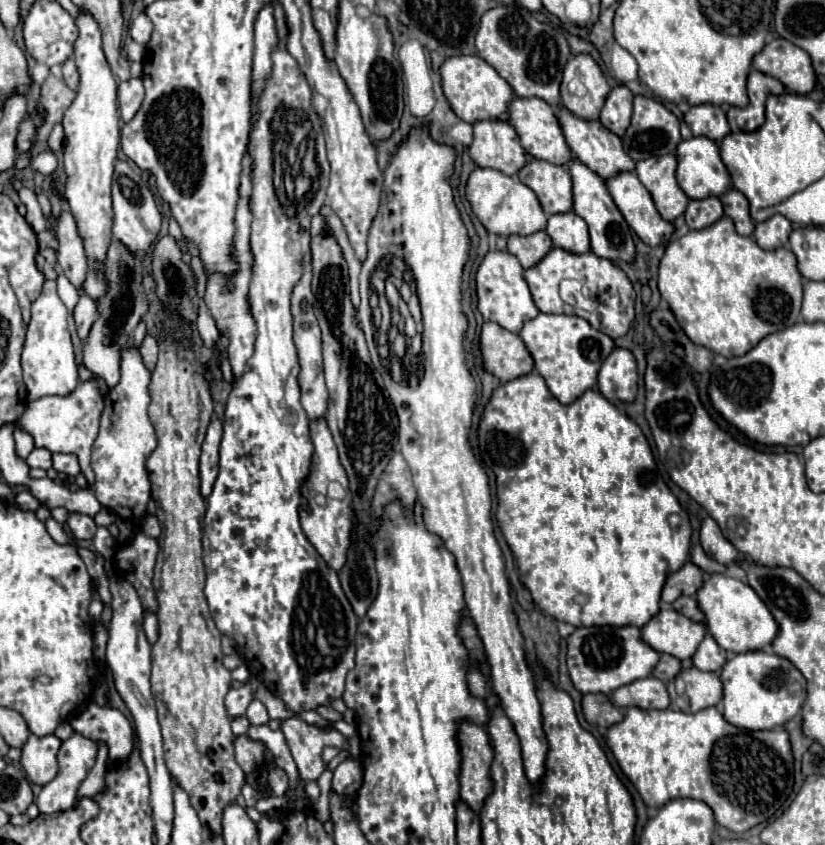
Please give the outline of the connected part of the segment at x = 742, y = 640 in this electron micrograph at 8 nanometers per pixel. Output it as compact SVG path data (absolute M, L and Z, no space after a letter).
M725 574L707 576L705 584L697 592L697 602L699 608L705 612L707 630L717 640L717 644L727 652L741 654L749 650L763 650L771 646L779 632L779 626L769 608L765 606L765 602L761 602L761 598L749 584L737 578L729 578Z

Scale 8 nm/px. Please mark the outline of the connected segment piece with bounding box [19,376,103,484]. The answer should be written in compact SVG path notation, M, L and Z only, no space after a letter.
M97 376L77 384L69 396L45 396L35 402L29 402L23 418L19 420L21 428L35 438L37 448L47 448L51 452L71 452L79 456L81 468L89 484L93 484L93 470L89 468L91 446L99 432L99 418L103 410L103 396L97 386Z

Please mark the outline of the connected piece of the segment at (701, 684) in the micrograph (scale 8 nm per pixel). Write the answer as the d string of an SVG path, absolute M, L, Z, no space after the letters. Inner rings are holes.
M689 668L683 670L679 676L687 684L685 700L689 702L691 712L703 710L705 706L715 706L721 700L723 688L715 672L701 672L697 668Z

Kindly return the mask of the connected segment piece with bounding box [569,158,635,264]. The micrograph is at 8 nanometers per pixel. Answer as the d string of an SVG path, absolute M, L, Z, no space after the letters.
M577 158L569 162L569 172L571 172L571 178L573 178L573 202L575 202L573 210L589 226L593 254L597 254L599 258L609 258L611 262L619 262L619 260L629 262L629 264L635 262L635 242L633 242L631 228L625 222L619 208L615 206L603 178L599 174L595 174L593 170L589 170Z

